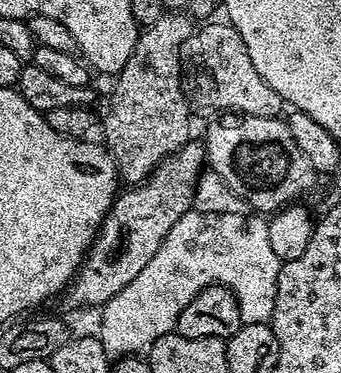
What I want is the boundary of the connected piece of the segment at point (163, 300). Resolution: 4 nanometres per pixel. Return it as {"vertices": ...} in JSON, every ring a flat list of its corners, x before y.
{"vertices":[[197,209,187,211,184,217,172,225,168,237,156,249,156,257,140,269,120,293,116,293,108,302,102,304,102,324,97,334,102,340,107,355,111,357,125,357,127,355,141,356,149,352,157,339,171,334,177,328,180,313,205,287,226,287,234,292,240,317,243,323,270,323,274,318,276,305,276,281,282,268,282,263,276,257,272,245,268,242,268,222,261,214,247,213,204,213]]}

